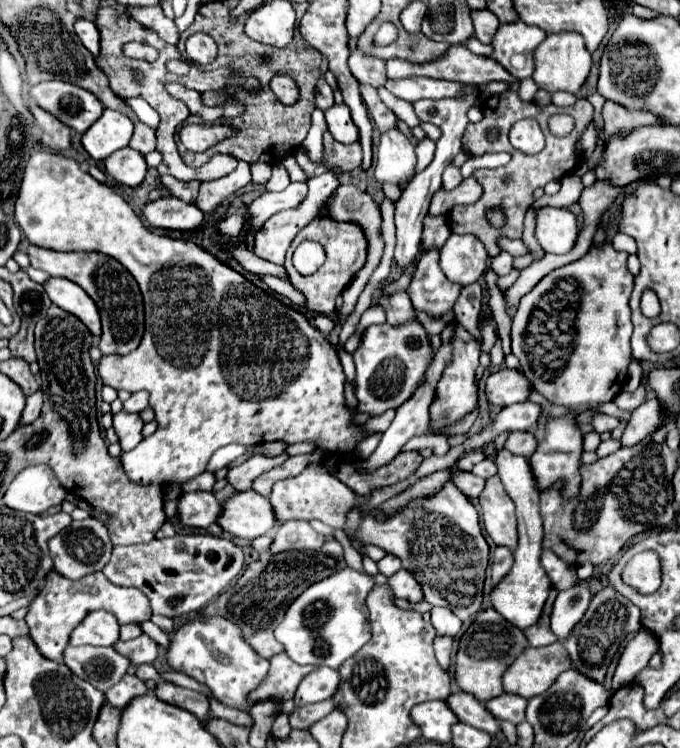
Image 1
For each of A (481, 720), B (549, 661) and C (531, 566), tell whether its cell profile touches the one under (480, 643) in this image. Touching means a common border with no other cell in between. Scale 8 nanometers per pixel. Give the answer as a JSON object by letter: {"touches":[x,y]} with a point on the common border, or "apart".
{"A":{"touches":[473,695]},"B":{"touches":[509,666]},"C":{"touches":[506,619]}}

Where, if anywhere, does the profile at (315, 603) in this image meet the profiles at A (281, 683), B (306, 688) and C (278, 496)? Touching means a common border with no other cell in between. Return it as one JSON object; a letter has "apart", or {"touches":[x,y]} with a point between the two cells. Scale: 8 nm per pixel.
{"A":{"touches":[298,663]},"B":{"touches":[328,666]},"C":{"touches":[355,569]}}

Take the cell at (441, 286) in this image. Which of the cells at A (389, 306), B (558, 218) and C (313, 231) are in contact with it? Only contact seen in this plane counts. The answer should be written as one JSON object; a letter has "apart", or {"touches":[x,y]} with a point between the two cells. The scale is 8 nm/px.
{"A":{"touches":[410,301]},"B":"apart","C":"apart"}

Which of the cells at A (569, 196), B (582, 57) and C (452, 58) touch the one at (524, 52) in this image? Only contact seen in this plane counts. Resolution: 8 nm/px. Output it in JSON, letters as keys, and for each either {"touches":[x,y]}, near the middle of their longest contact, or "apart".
{"A":"apart","B":{"touches":[533,53]},"C":{"touches":[504,68]}}

